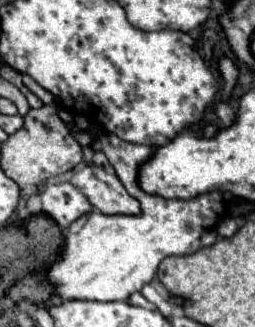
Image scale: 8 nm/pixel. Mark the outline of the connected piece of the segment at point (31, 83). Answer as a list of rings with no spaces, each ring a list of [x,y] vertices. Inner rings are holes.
[[[23,74],[23,84],[37,96],[37,98],[41,98],[45,104],[51,104],[51,102],[57,102],[55,100],[55,96],[51,96],[47,90],[43,90],[31,76],[27,76],[27,74]]]

